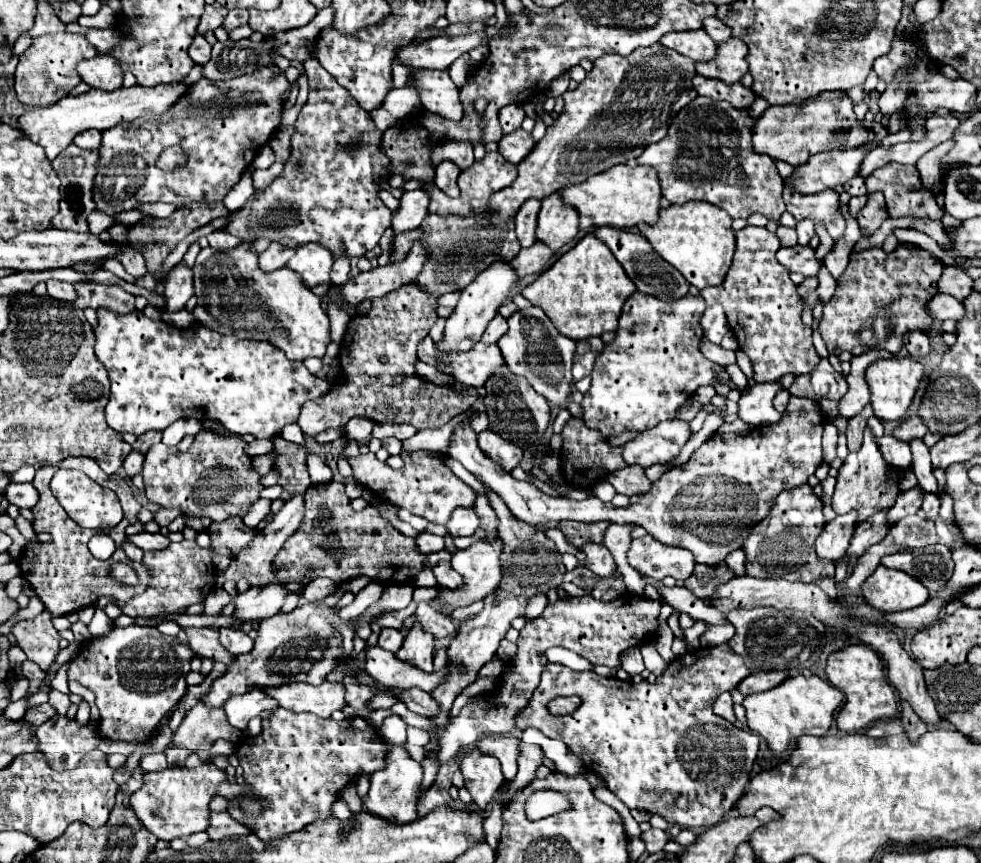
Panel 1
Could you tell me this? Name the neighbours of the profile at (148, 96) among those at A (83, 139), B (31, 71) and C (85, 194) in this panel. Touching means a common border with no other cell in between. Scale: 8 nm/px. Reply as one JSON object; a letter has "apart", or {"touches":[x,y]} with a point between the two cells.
{"A":{"touches":[84,131]},"B":{"touches":[50,104]},"C":{"touches":[61,152]}}

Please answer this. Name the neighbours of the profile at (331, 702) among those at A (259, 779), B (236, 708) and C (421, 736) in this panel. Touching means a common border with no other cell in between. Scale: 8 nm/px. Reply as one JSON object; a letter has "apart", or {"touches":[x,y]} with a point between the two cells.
{"A":{"touches":[303,711]},"B":{"touches":[270,696]},"C":"apart"}

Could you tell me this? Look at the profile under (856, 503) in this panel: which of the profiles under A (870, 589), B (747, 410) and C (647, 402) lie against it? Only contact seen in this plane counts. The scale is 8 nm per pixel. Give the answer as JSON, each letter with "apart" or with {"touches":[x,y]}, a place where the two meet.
{"A":"apart","B":"apart","C":"apart"}

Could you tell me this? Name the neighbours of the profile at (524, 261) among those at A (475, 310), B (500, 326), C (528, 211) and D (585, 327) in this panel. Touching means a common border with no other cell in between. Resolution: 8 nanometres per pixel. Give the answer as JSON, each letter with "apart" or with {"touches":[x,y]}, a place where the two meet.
{"A":{"touches":[515,269]},"B":"apart","C":{"touches":[528,246]},"D":{"touches":[549,265]}}

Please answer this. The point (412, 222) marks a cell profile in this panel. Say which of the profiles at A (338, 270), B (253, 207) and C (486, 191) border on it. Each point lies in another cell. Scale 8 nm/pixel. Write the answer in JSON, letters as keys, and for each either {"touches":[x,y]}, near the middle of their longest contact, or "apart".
{"A":"apart","B":{"touches":[392,219]},"C":{"touches":[428,198]}}

